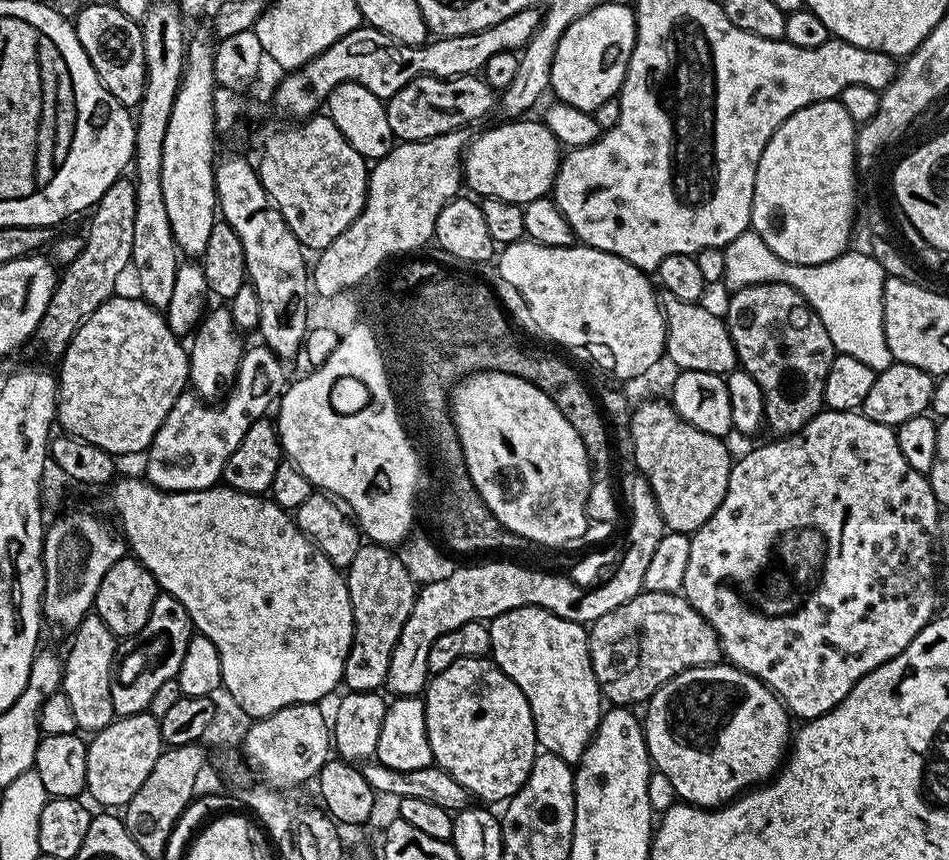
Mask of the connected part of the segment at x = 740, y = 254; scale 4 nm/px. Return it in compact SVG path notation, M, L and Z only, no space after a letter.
M751 230L738 234L738 238L734 238L734 242L727 244L723 250L726 258L723 283L729 284L729 289L735 290L755 284L790 286L794 290L798 290L798 294L802 294L802 298L806 298L809 306L816 311L818 318L822 318L822 326L826 326L826 334L830 334L837 353L858 358L862 362L866 362L866 366L870 366L876 372L886 370L894 363L890 354L890 346L886 346L884 319L882 318L882 298L884 297L886 277L882 266L878 266L876 259L867 251L849 250L843 252L838 258L821 264L788 264L782 258L778 258L778 254L774 254L774 250L770 250L770 246L766 246L766 242L762 242L762 238L757 232Z

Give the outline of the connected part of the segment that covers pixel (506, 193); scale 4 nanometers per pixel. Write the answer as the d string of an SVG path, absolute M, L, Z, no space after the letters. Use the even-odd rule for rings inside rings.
M516 118L511 122L504 122L508 124L500 124L497 128L488 128L484 133L481 134L480 137L473 139L471 143L469 143L463 157L462 157L462 180L466 185L467 191L469 193L475 194L477 197L483 198L485 196L493 196L494 198L502 198L502 202L514 202L518 205L529 204L530 202L534 202L538 198L542 198L543 196L548 196L551 193L552 186L556 182L556 174L560 169L560 162L562 159L562 145L556 141L554 138L554 134L549 130L546 125L541 122L539 119L536 120L528 120L532 118Z

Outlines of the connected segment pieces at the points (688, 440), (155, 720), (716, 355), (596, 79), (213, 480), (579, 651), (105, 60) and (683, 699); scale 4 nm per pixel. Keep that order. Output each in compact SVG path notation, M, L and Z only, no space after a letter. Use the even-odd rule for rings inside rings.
M667 399L646 400L635 405L632 412L632 456L636 459L635 471L641 472L650 482L650 490L658 502L658 510L664 519L664 527L669 532L697 532L722 506L722 498L726 498L726 486L730 478L730 470L734 456L728 453L725 441L718 436L711 436L686 422Z
M146 711L133 716L113 719L110 726L106 726L88 740L88 757L86 758L87 795L90 794L98 803L105 804L108 807L105 809L123 809L124 805L130 802L130 798L134 798L134 794L138 794L142 782L146 782L146 778L150 778L150 770L154 770L154 762L158 762L158 758L165 747L159 716L154 716L151 712Z
M669 295L663 297L664 321L668 327L664 343L667 359L672 360L685 372L702 370L727 374L738 364L728 325L721 317L719 320L710 309L703 308L702 305L700 302L687 304Z
M601 2L597 8L591 8L579 16L562 34L552 59L552 86L556 92L555 99L562 104L569 104L583 112L595 112L602 102L617 99L620 87L626 76L630 54L636 41L636 13L624 4L608 4Z
M266 346L259 347L249 347L245 351L236 372L234 391L223 401L224 408L206 406L191 390L185 390L174 406L170 406L170 414L166 414L146 453L148 465L143 475L148 483L164 492L197 492L221 483L230 454L238 450L238 442L246 438L246 430L265 415L260 403L270 399L272 392L279 393L286 384L281 357L275 356Z
M515 608L491 620L488 629L492 643L491 659L513 680L518 690L526 694L530 702L537 745L568 764L579 764L586 746L592 741L592 736L600 725L602 715L600 687L590 666L588 628L566 618L558 618L541 608Z
M115 4L100 6L86 5L79 9L74 17L74 27L86 58L94 66L102 86L118 98L118 102L129 110L135 109L142 102L146 86L146 58L142 46L143 27L137 21L122 14Z
M727 662L709 664L707 668L688 668L682 674L670 678L661 688L656 689L655 694L647 700L647 708L648 713L643 713L642 723L644 725L644 741L648 744L648 754L651 763L659 775L661 772L668 779L669 786L680 795L677 797L683 803L694 804L697 808L706 808L709 810L719 808L735 800L737 796L749 791L753 786L760 786L771 780L781 767L782 761L786 756L786 749L790 744L790 728L788 732L790 713L784 707L784 701L772 689L767 688L761 680L754 678L748 672L741 670L741 668L733 668Z

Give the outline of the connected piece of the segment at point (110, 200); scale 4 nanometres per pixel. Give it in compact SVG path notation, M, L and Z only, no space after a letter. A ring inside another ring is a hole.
M121 178L102 194L94 206L92 221L88 224L82 254L74 262L63 265L56 289L50 298L50 306L36 327L35 339L44 340L48 352L55 358L63 357L74 334L102 302L106 302L117 291L120 275L129 271L134 250L134 210L136 209L136 186L131 179Z

